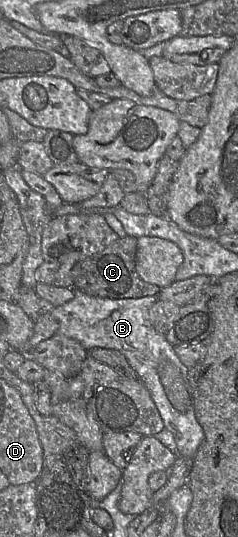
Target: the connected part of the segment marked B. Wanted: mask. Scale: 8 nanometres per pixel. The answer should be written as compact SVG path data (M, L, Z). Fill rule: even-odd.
M74 289L72 300L45 313L50 313L58 321L59 329L56 334L78 341L86 350L99 347L121 352L137 373L137 377L148 389L164 422L165 429L173 434L177 446L176 455L193 459L204 440L204 432L195 415L194 395L188 377L189 368L181 362L175 352L175 347L167 341L165 335L158 333L149 323L148 312L157 299L158 295L125 299L102 298Z

